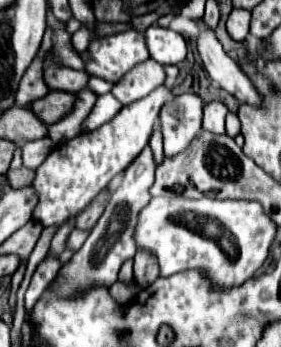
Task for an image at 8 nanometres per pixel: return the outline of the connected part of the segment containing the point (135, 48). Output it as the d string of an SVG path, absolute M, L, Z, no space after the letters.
M125 31L125 33L117 33L111 37L103 37L97 39L89 45L89 53L91 53L91 61L87 61L87 73L101 77L105 81L119 81L129 69L133 69L137 63L149 59L149 51L145 45L145 35L139 31Z

